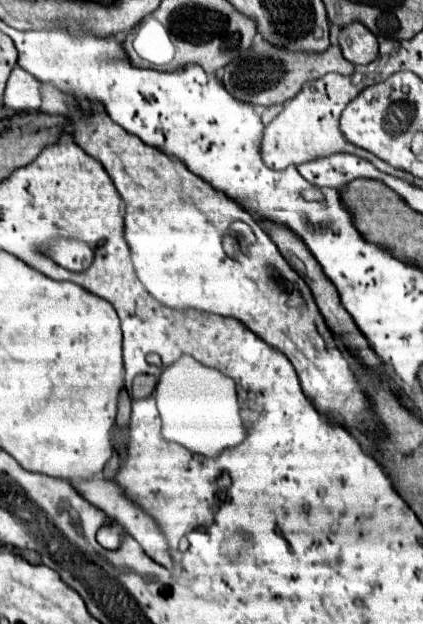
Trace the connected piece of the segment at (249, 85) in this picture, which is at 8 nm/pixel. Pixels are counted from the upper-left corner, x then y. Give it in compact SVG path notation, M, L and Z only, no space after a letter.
M329 46L325 52L293 52L287 48L275 48L275 52L283 54L283 62L273 58L263 58L263 56L251 56L251 58L237 58L233 60L233 64L225 66L225 74L221 82L225 84L227 92L251 104L271 106L293 98L301 90L301 86L309 80L323 78L329 72L351 76L355 68L351 62L345 60L339 46Z

